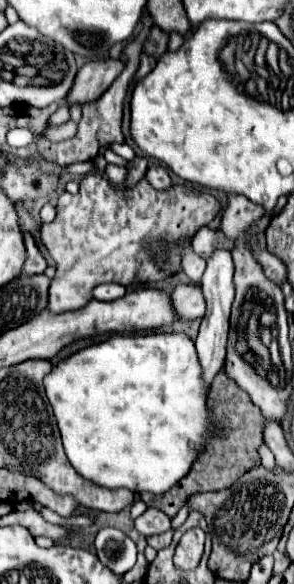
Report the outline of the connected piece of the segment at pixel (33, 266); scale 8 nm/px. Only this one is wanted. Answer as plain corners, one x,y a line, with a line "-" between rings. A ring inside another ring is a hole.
25,232
25,246
27,246
27,260
23,266
25,274
41,274
47,268
47,262
43,258
43,254
39,252
33,236
29,232

